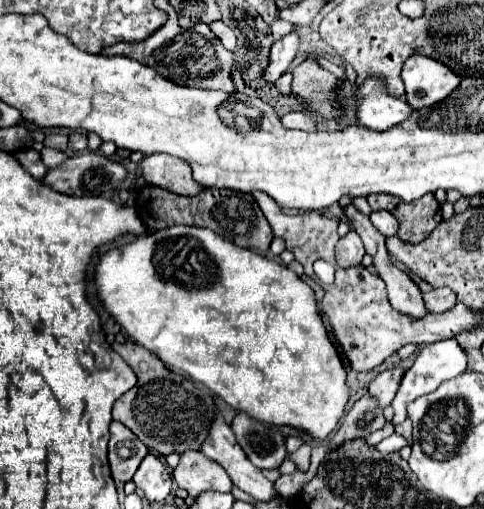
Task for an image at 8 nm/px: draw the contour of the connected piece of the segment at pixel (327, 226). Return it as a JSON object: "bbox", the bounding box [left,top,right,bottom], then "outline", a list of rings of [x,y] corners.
{"bbox":[253,191,337,277],"outline":[[[261,191],[253,193],[255,201],[259,203],[263,215],[267,217],[269,225],[273,227],[273,235],[275,237],[281,237],[285,243],[287,243],[287,249],[295,255],[295,261],[299,261],[303,267],[305,267],[305,275],[313,277],[313,261],[315,259],[325,259],[327,263],[335,263],[335,243],[337,243],[337,219],[329,219],[325,217],[325,213],[321,211],[307,211],[307,213],[301,213],[301,215],[295,215],[295,217],[289,217],[281,211],[281,207],[267,195],[263,195]]]}

